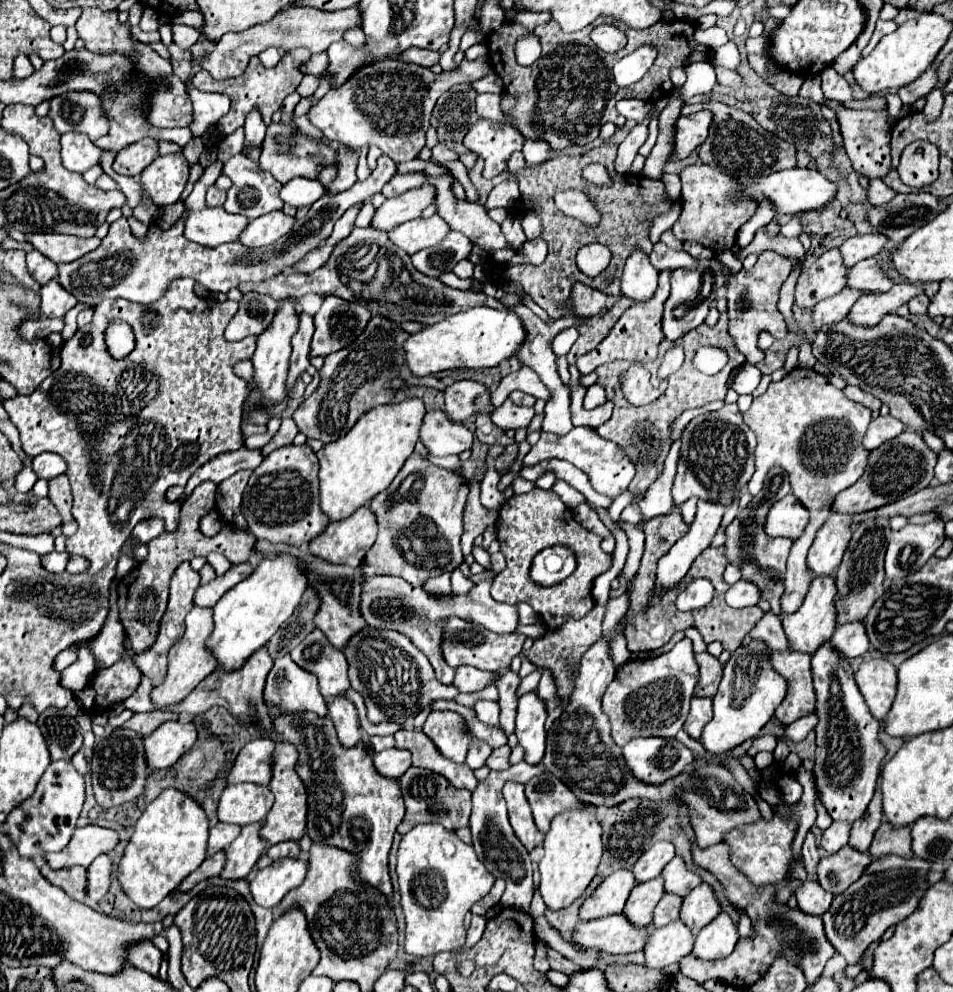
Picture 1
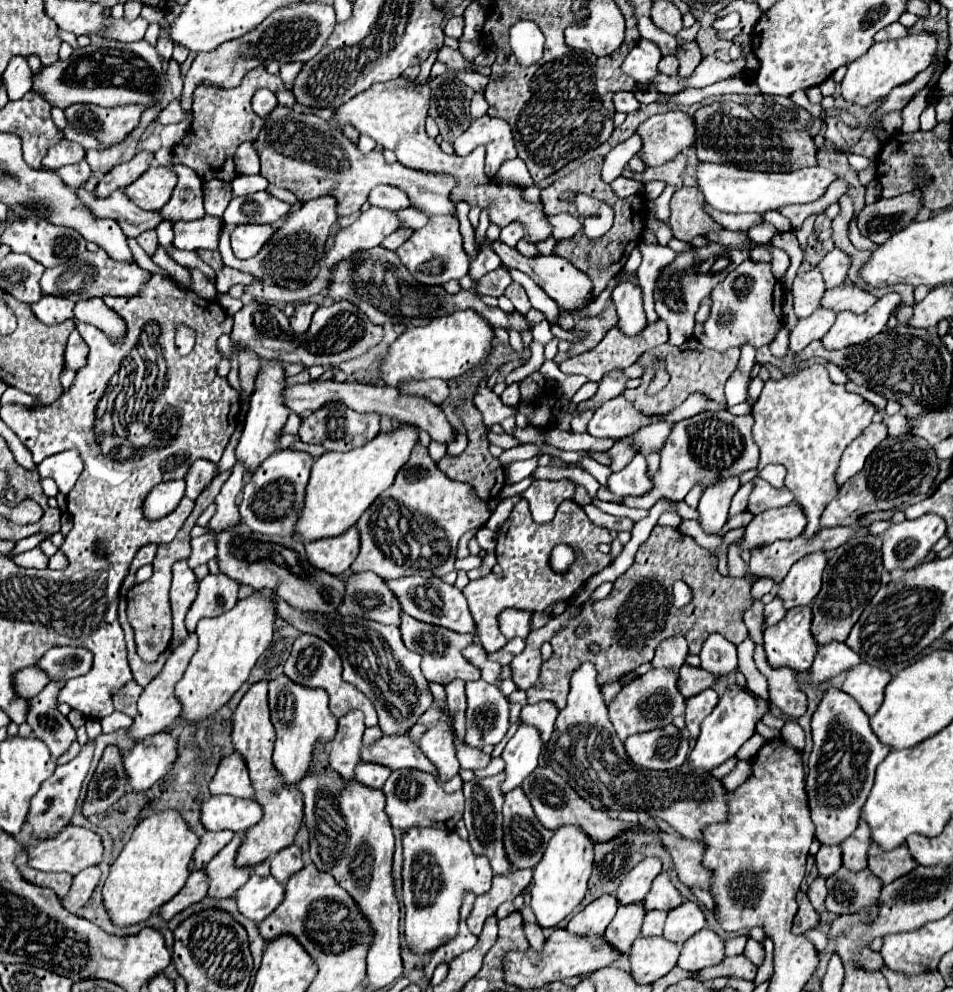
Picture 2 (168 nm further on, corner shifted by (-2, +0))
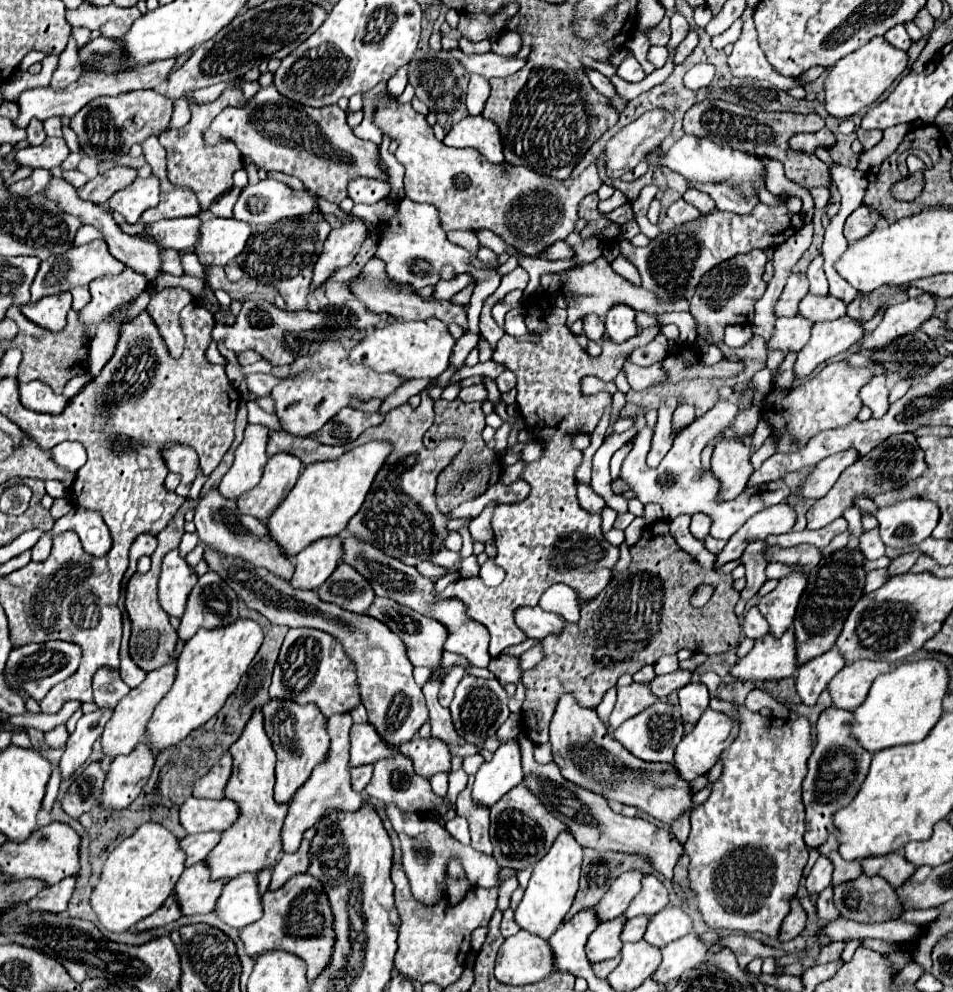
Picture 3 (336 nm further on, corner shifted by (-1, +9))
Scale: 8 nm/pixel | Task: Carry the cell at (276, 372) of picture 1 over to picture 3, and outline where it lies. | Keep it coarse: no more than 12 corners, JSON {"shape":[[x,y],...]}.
{"shape":[[247,425],[235,461],[219,485],[237,499],[259,483],[271,429]]}

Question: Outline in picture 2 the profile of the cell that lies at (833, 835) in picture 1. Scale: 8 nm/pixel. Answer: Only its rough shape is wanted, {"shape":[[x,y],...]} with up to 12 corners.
{"shape":[[822,846],[814,856],[820,878],[842,866],[840,846]]}

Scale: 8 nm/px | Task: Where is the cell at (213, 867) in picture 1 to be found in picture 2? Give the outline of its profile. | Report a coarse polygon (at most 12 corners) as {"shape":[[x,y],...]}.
{"shape":[[192,872],[178,896],[158,910],[164,922],[206,896],[206,876]]}

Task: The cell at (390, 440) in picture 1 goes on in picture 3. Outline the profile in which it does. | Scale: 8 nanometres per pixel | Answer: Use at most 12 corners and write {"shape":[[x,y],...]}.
{"shape":[[369,441],[311,463],[267,521],[293,557],[341,535],[385,465]]}

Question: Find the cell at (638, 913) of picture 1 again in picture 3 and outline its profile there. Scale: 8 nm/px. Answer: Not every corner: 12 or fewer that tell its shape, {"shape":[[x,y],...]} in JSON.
{"shape":[[625,915],[601,923],[587,941],[591,963],[621,951]]}

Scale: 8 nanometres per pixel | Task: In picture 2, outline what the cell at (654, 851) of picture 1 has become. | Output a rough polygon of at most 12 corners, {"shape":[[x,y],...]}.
{"shape":[[662,862],[636,864],[616,890],[620,904],[642,902]]}

